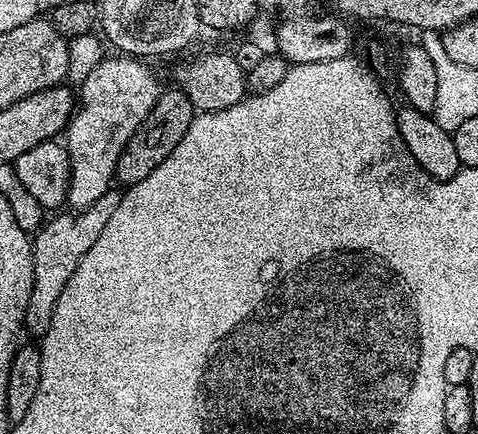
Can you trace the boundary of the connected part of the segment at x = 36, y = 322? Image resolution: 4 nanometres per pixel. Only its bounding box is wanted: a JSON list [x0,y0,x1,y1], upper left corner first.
[24,190,121,338]

